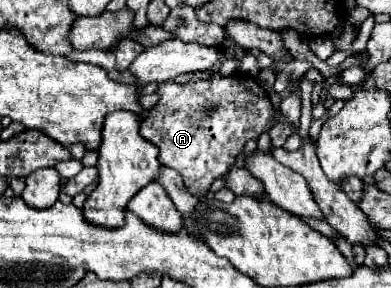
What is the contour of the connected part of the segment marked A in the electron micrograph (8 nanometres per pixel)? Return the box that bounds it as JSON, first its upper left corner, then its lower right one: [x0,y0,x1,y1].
[140,73,274,197]

